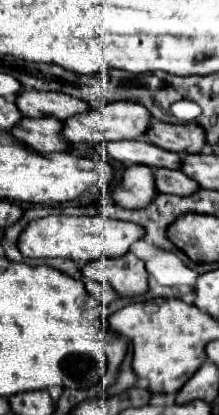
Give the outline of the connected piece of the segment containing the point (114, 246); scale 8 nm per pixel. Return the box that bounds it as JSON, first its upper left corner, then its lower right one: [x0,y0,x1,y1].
[18,216,144,264]

